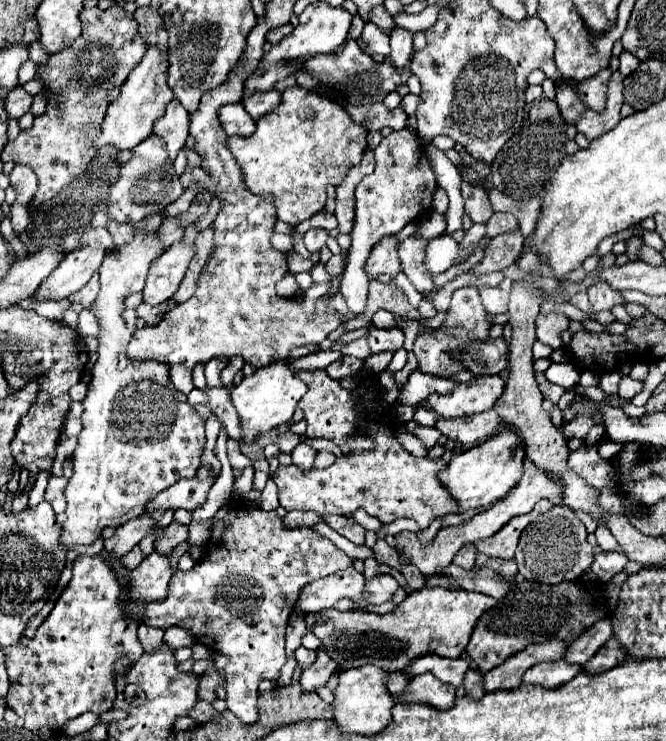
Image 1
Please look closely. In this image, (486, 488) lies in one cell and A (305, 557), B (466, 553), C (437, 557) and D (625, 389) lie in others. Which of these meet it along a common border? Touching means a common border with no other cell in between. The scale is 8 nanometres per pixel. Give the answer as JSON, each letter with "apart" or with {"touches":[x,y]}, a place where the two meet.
{"A":"apart","B":"apart","C":{"touches":[511,489]},"D":"apart"}

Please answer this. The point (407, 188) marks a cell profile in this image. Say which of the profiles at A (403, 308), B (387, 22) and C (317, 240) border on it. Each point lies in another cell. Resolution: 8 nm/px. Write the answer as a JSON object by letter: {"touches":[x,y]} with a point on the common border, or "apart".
{"A":{"touches":[366,300]},"B":"apart","C":"apart"}

